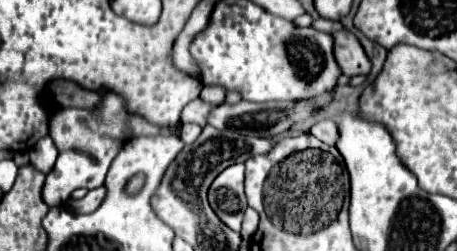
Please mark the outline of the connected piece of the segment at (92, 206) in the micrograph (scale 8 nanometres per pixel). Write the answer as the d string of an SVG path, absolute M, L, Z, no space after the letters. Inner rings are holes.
M100 186L100 188L96 188L96 190L90 190L82 200L70 200L68 202L68 206L74 210L74 212L84 212L84 214L88 214L88 212L94 212L100 204L102 204L102 200L106 198L106 186Z

